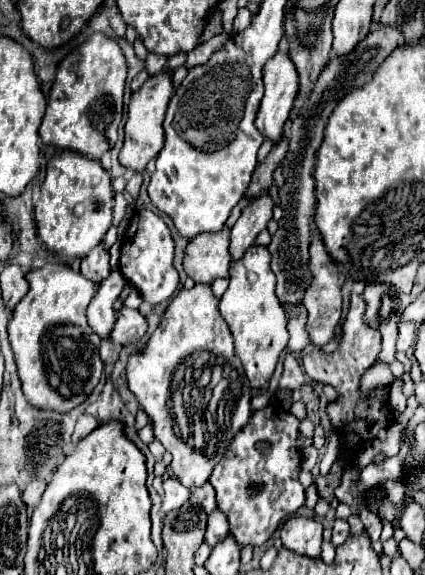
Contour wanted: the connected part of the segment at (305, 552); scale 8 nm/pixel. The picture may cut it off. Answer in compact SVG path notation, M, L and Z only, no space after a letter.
M290 516L280 530L280 538L288 550L308 558L320 558L322 524L318 520L306 516Z

